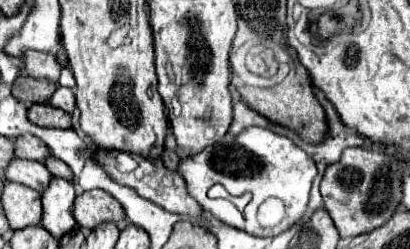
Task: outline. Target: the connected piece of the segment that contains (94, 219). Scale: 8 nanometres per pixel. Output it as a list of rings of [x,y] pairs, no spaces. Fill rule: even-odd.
[[[103,190],[83,192],[73,202],[73,216],[81,228],[93,228],[101,222],[121,222],[125,212],[121,204]]]

